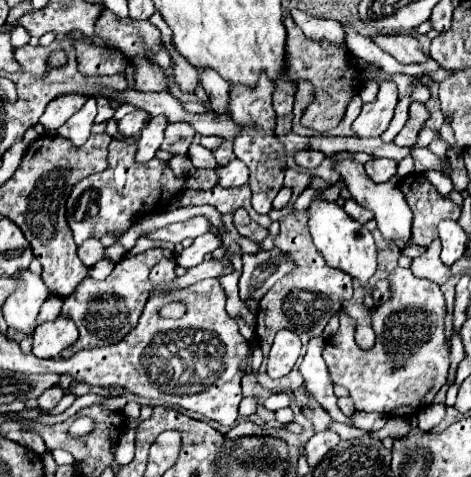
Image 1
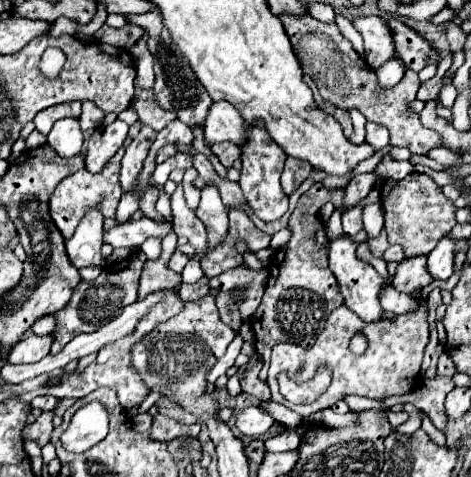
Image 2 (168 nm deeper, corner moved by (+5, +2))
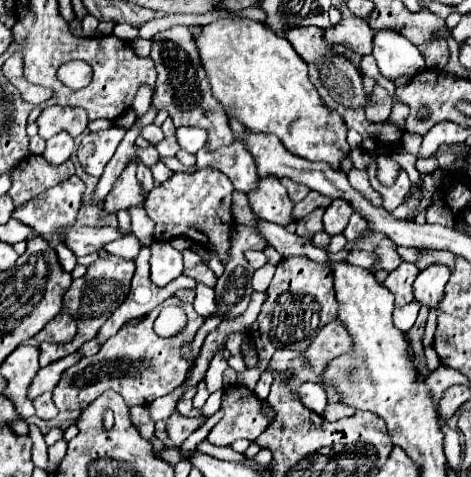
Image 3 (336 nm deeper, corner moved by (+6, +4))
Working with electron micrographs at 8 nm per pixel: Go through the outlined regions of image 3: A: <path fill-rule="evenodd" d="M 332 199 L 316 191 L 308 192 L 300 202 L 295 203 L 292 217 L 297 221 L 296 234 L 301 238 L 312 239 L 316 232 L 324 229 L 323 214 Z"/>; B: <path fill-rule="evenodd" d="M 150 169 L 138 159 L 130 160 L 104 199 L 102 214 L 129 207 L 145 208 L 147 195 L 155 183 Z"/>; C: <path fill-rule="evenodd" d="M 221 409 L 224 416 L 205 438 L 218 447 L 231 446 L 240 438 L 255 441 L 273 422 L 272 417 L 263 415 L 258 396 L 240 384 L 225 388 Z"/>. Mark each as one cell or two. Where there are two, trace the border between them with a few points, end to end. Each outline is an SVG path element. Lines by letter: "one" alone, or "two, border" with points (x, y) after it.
A: two, border (325, 208), (322, 206), (315, 207), (304, 217), (296, 220)
B: two, border (139, 161), (135, 177), (148, 193)
C: one

